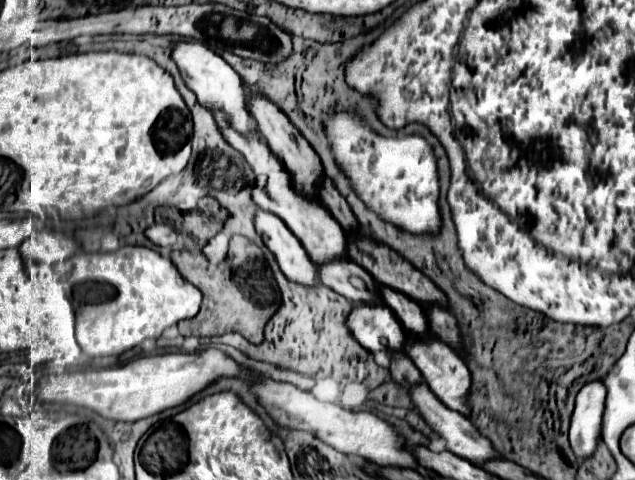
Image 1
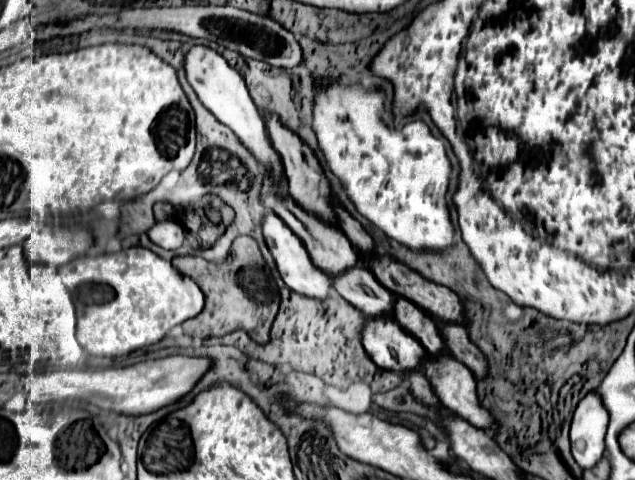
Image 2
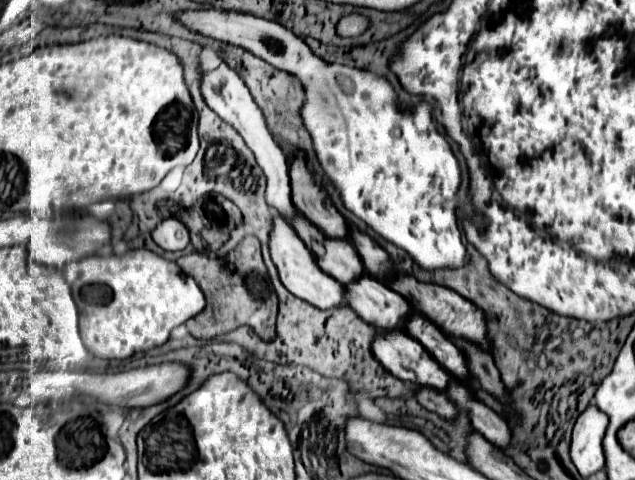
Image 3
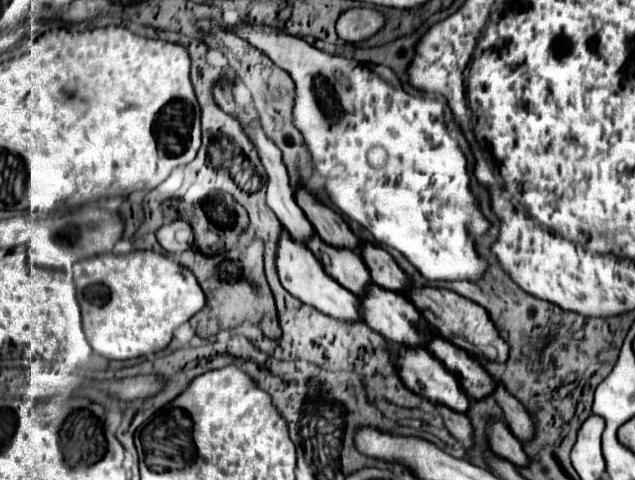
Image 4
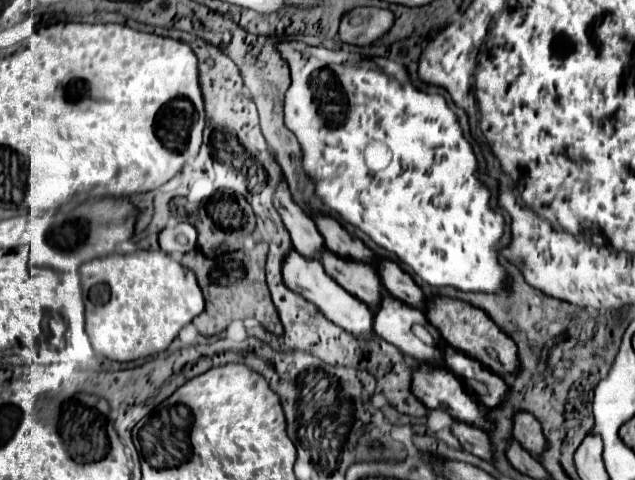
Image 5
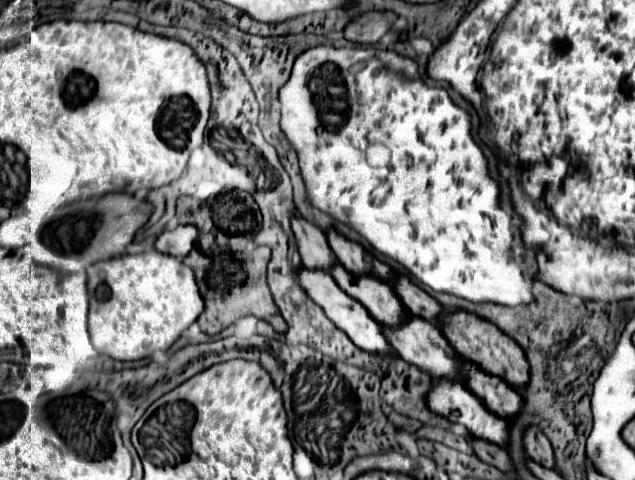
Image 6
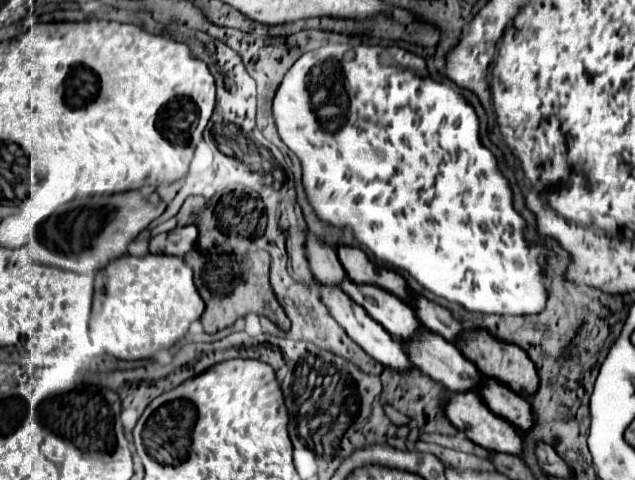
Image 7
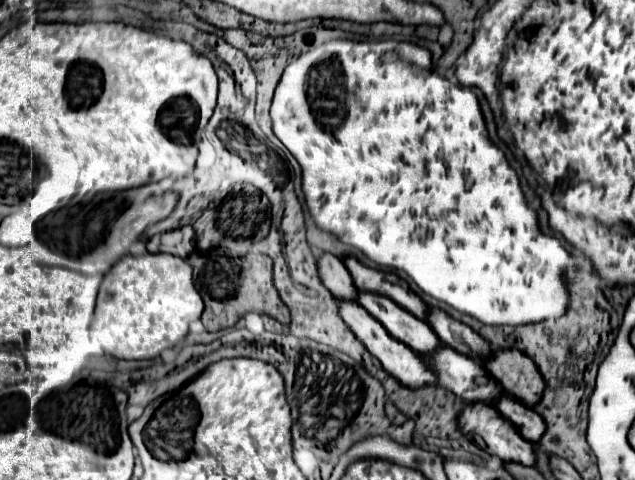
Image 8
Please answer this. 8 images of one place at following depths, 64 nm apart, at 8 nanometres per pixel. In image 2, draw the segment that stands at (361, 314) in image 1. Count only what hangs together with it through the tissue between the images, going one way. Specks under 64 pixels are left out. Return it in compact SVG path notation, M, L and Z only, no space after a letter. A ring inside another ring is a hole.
M372 318L372 320L366 320L360 334L362 334L364 350L370 354L370 358L380 368L406 372L406 370L412 370L412 368L422 368L422 360L428 356L424 346L420 346L420 342L416 342L416 338L406 334L402 330L402 326L396 322L396 318Z

